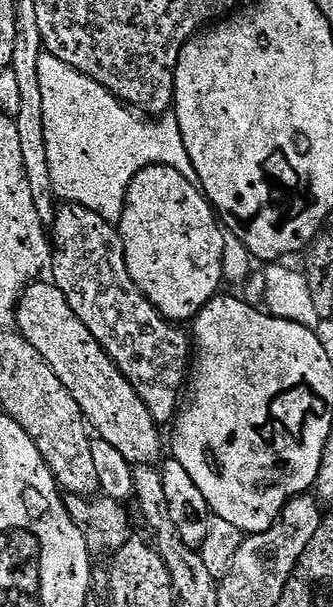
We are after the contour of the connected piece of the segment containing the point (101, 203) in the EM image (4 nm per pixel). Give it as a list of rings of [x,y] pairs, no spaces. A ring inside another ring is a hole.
[[[43,53],[38,65],[40,76],[40,96],[44,100],[44,132],[47,136],[48,165],[51,169],[54,193],[62,202],[80,204],[105,222],[122,221],[128,188],[140,171],[149,166],[174,166],[184,180],[197,183],[196,168],[184,148],[184,136],[180,136],[180,124],[173,112],[158,117],[143,116],[126,103],[121,102],[112,92],[108,92],[96,80],[84,76],[76,68],[56,60],[56,56]]]

